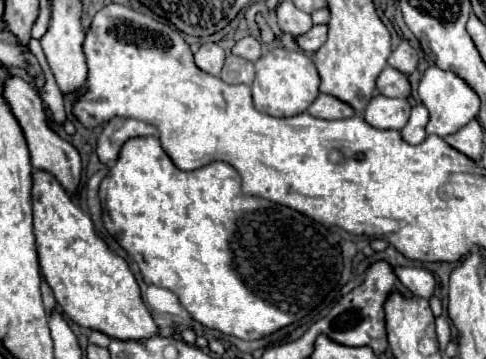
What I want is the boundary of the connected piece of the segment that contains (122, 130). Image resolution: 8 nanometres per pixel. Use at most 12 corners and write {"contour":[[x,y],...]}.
{"contour":[[115,116],[97,142],[99,160],[115,160],[133,136],[157,136],[153,124]]}

